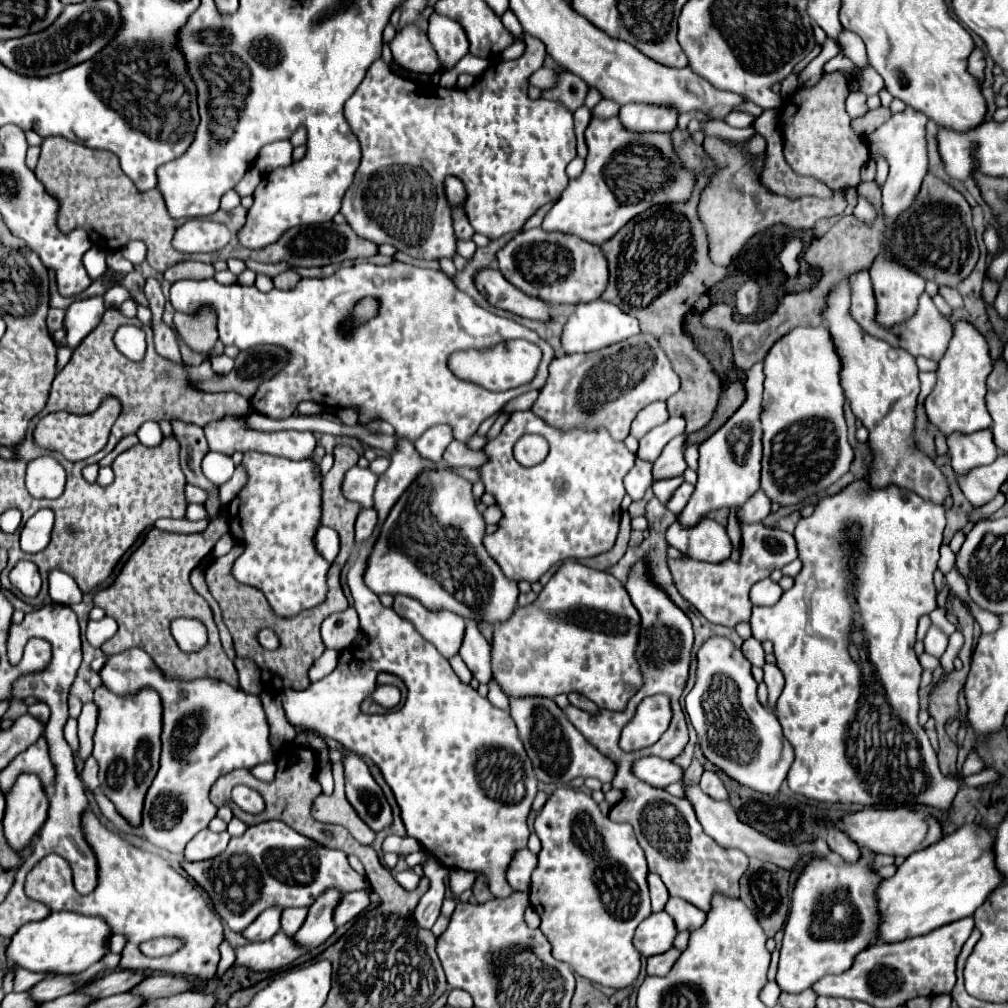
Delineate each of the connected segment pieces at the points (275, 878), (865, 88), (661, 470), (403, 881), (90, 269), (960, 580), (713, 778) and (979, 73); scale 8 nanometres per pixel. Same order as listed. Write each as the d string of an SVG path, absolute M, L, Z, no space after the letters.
M280 820L250 826L242 836L230 838L228 850L216 858L202 862L182 860L180 866L198 886L206 890L214 910L234 932L242 932L258 918L258 914L272 906L310 908L312 902L326 890L334 888L348 894L370 888L366 878L352 870L344 852L322 848Z
M868 66L866 70L862 70L862 84L860 84L860 88L862 88L862 92L866 96L872 96L872 94L880 94L886 86L884 86L884 80L880 78L880 74L872 66Z
M684 436L672 438L654 462L654 468L652 468L654 482L682 476L682 472L686 470L686 462L684 462L682 452L684 452Z
M412 870L398 872L394 878L396 878L396 882L398 882L402 888L406 888L406 890L414 890L414 888L418 886L418 880L420 880L420 876L414 874Z
M90 248L86 254L84 254L84 266L86 266L86 272L90 274L90 278L100 278L104 272L106 272L106 254L100 252L98 248Z
M954 566L948 574L946 574L946 584L950 586L950 590L956 592L956 596L962 600L962 602L970 602L970 596L968 596L968 582L966 578L960 574L960 570Z
M704 772L704 774L702 774L700 788L702 788L704 794L708 794L708 796L714 798L714 800L726 800L726 798L728 798L728 792L726 792L722 780L720 780L714 772Z
M974 46L970 58L968 58L968 72L978 80L978 86L984 82L984 66L986 66L986 58L980 46Z

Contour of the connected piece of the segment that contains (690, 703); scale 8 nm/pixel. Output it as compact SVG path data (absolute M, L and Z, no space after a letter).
M714 636L704 642L704 646L698 650L696 656L698 656L698 674L696 674L694 688L686 696L686 712L700 738L702 754L736 782L756 792L776 794L794 762L794 748L786 740L778 718L756 700L758 684L750 674L750 664L742 656L742 650L736 648L728 638Z

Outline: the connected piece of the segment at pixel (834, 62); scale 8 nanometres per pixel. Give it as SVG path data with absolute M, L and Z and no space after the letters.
M842 52L839 53L837 56L829 60L824 65L824 72L825 73L832 73L839 70L845 70L850 76L857 78L858 68L850 59L842 59L847 58Z

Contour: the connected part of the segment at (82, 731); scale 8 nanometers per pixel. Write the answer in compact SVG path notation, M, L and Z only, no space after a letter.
M88 702L82 706L82 714L78 716L78 758L86 762L92 756L92 738L94 738L94 728L96 728L96 704Z

